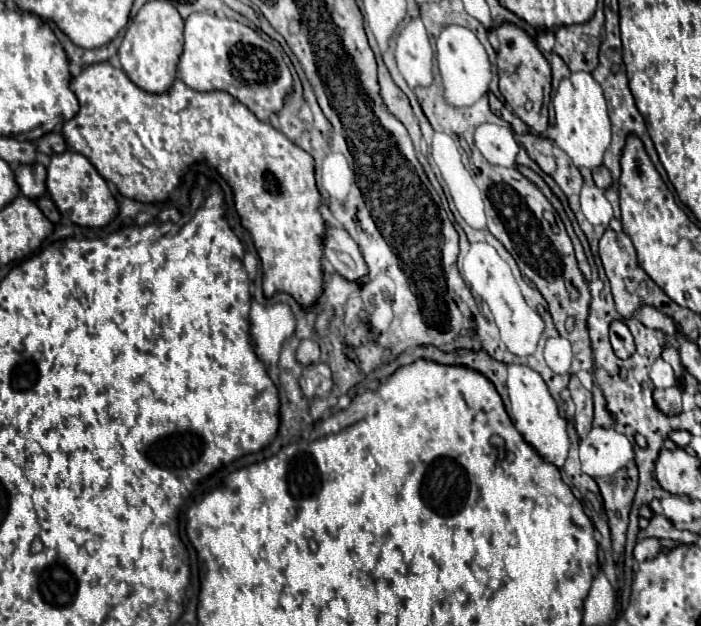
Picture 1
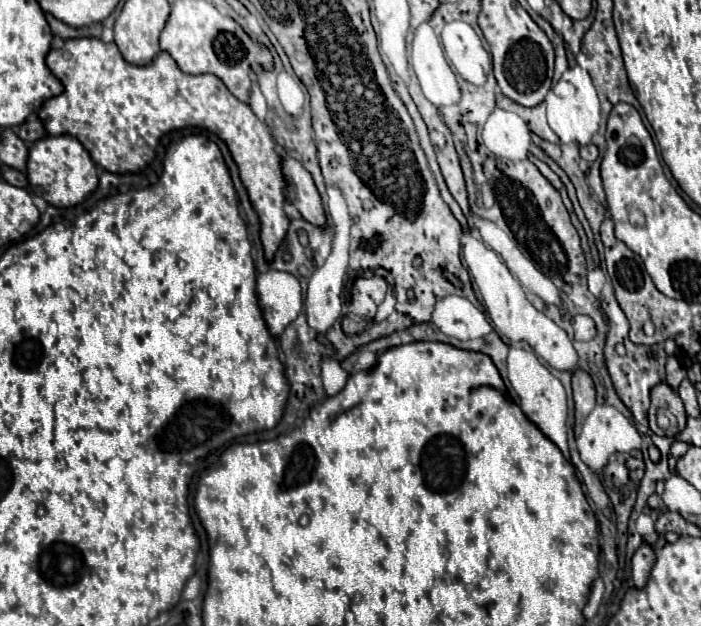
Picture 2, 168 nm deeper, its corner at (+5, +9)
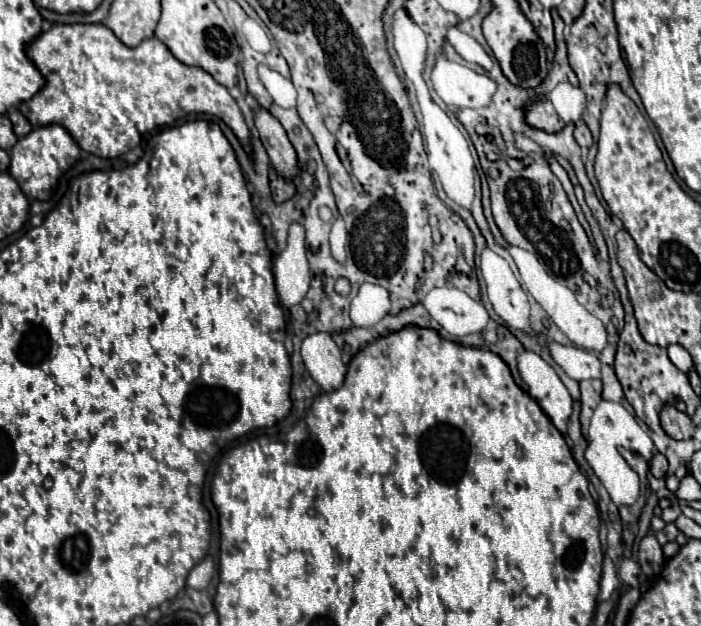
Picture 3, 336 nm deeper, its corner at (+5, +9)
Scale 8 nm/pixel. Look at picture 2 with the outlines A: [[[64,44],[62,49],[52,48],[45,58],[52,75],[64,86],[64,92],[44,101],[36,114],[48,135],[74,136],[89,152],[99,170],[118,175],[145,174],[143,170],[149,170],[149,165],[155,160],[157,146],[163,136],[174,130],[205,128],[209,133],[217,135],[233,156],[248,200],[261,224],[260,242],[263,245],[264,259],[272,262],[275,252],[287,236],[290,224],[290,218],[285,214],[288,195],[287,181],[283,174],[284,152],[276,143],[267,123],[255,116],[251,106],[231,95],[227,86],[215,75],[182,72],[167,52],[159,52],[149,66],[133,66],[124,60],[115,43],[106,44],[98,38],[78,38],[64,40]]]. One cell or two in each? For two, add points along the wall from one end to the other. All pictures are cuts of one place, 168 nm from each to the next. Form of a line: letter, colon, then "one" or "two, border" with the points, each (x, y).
A: one

